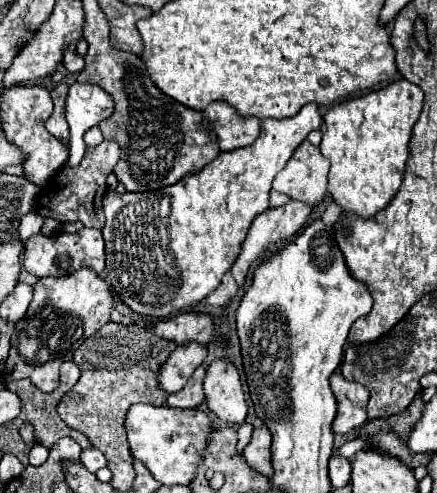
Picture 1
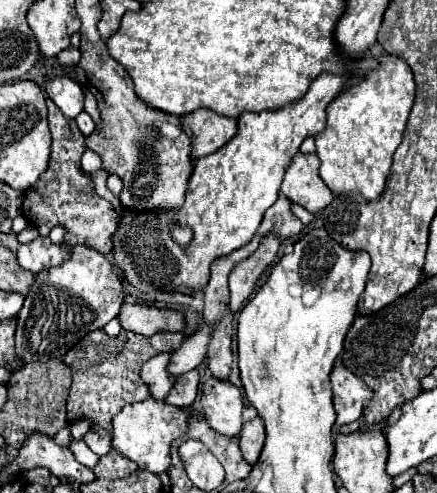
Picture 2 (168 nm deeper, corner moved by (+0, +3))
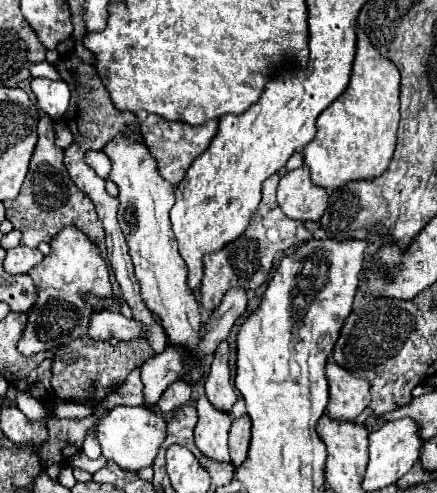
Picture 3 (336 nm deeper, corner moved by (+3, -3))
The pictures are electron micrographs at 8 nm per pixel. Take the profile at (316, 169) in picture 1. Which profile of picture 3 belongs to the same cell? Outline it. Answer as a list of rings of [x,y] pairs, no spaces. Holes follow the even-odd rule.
[[[306,167],[288,171],[278,185],[278,205],[286,217],[318,221],[328,205],[328,193],[310,181]]]

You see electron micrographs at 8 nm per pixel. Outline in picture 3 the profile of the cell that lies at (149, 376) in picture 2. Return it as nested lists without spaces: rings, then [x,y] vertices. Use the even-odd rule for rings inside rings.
[[[136,369],[128,375],[124,385],[118,387],[112,395],[108,395],[100,405],[104,409],[112,409],[116,405],[142,405],[142,389],[144,385],[140,383],[140,371]]]

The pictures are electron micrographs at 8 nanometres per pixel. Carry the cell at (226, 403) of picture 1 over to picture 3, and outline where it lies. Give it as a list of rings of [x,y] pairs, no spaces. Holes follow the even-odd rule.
[[[206,395],[198,399],[196,409],[198,409],[198,423],[194,427],[196,447],[208,459],[230,461],[228,427],[232,423],[232,415],[222,415],[222,411],[214,411]]]

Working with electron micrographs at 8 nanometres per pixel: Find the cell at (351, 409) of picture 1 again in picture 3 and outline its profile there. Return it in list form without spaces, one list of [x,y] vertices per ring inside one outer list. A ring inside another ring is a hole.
[[[338,363],[326,365],[326,377],[330,385],[326,413],[332,419],[354,421],[370,403],[370,383],[366,379],[350,375]]]

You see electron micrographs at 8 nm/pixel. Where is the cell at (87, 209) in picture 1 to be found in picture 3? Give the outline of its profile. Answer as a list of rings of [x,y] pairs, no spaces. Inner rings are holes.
[[[42,117],[38,121],[38,143],[34,147],[34,155],[30,159],[30,169],[22,183],[20,195],[16,199],[4,203],[6,219],[14,225],[14,229],[22,231],[22,241],[20,241],[22,245],[38,247],[38,243],[50,241],[52,235],[56,235],[56,231],[60,231],[68,225],[74,225],[76,229],[86,233],[92,241],[104,239],[104,229],[96,215],[92,199],[74,185],[62,159],[64,159],[64,151],[54,145],[52,119]]]

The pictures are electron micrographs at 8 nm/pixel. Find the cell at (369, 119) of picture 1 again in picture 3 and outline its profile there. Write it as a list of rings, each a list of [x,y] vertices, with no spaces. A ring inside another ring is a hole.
[[[356,29],[356,57],[346,91],[332,101],[316,119],[316,137],[302,151],[304,165],[310,169],[312,181],[324,189],[336,189],[348,181],[370,179],[380,175],[396,147],[396,131],[400,121],[400,73],[374,51],[362,29]]]

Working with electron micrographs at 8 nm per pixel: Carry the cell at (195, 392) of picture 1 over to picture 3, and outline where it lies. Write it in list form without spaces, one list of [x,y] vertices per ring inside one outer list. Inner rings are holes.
[[[182,379],[180,381],[174,381],[172,385],[166,387],[166,391],[162,393],[160,397],[160,411],[166,415],[166,413],[172,413],[176,407],[182,407],[184,403],[188,403],[190,399],[190,393],[192,393],[192,387],[188,383],[184,383]]]

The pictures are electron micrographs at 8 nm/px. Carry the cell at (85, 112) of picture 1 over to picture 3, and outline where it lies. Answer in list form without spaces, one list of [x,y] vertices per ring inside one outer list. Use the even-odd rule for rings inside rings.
[[[32,77],[30,87],[36,95],[40,109],[52,119],[60,119],[70,103],[70,89],[64,81],[52,81],[46,77]]]

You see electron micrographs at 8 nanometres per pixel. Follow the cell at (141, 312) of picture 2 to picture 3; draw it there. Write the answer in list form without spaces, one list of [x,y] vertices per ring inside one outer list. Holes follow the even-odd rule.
[[[96,311],[88,323],[90,339],[116,337],[118,341],[134,341],[136,331],[140,331],[140,325],[134,319],[124,317],[120,311]]]

